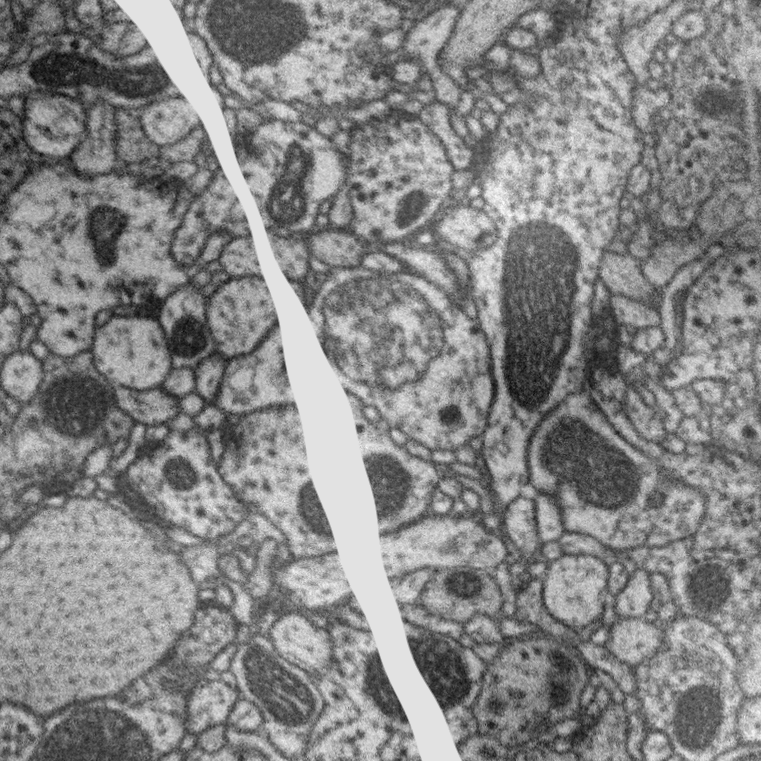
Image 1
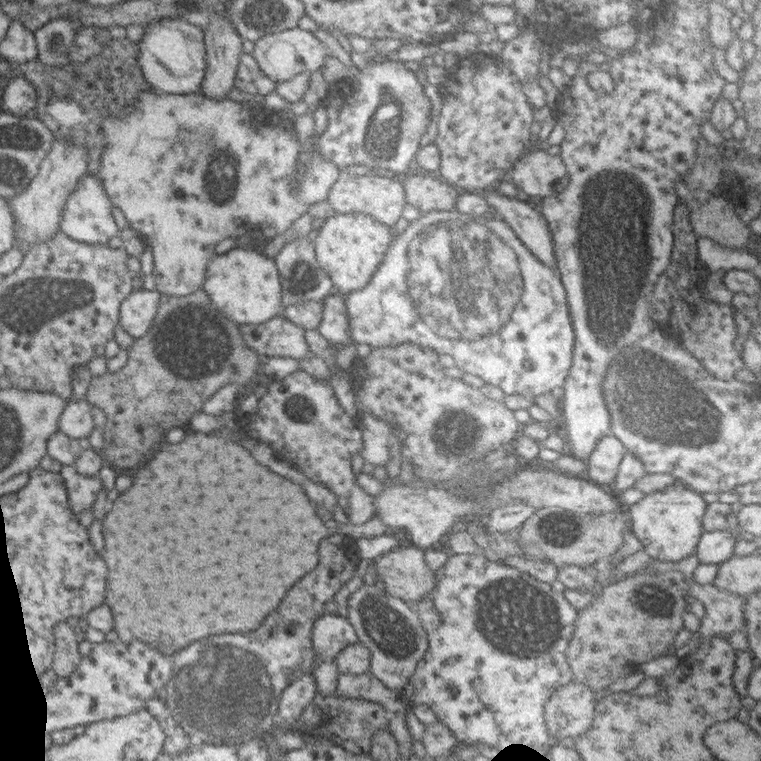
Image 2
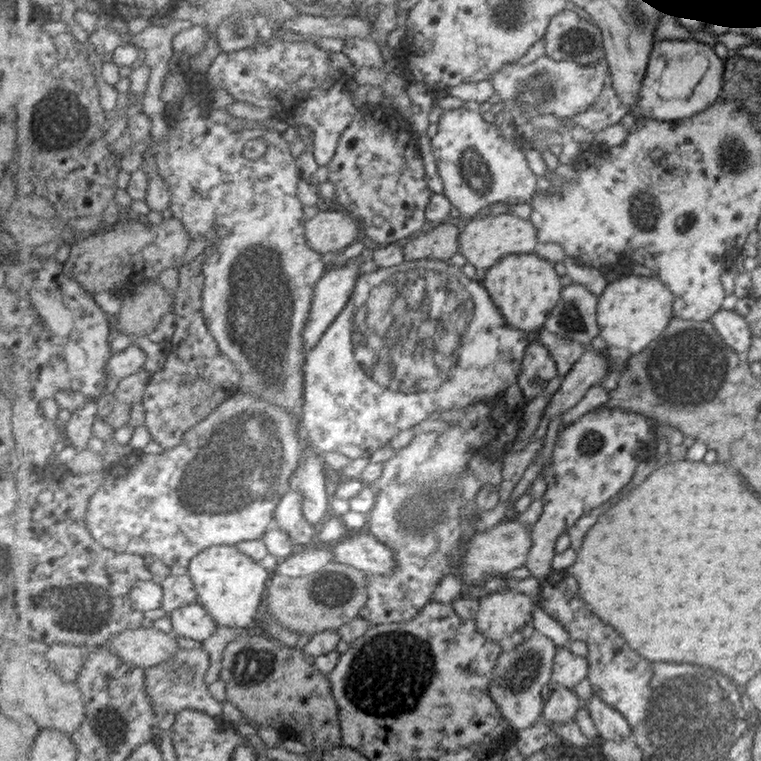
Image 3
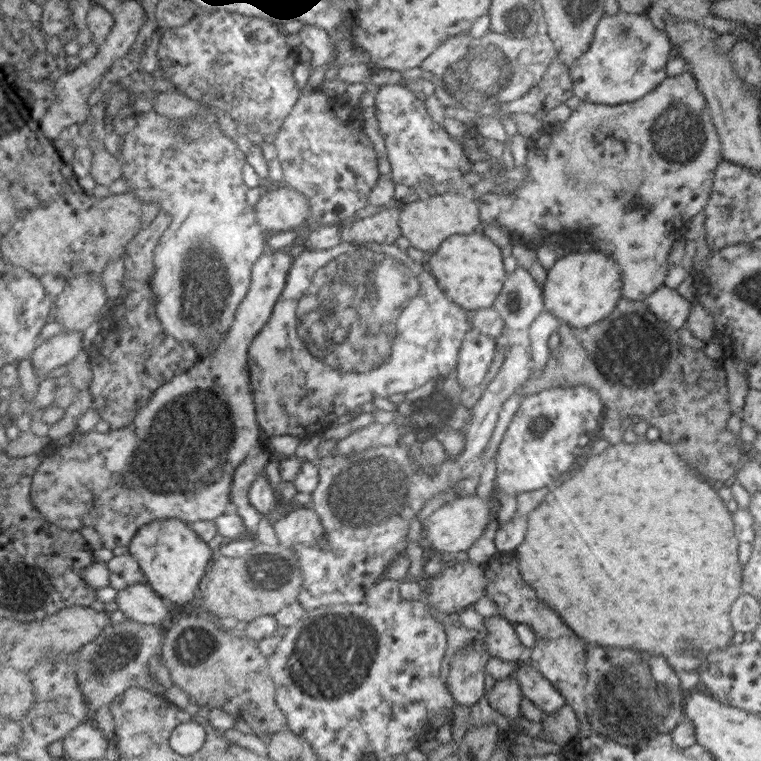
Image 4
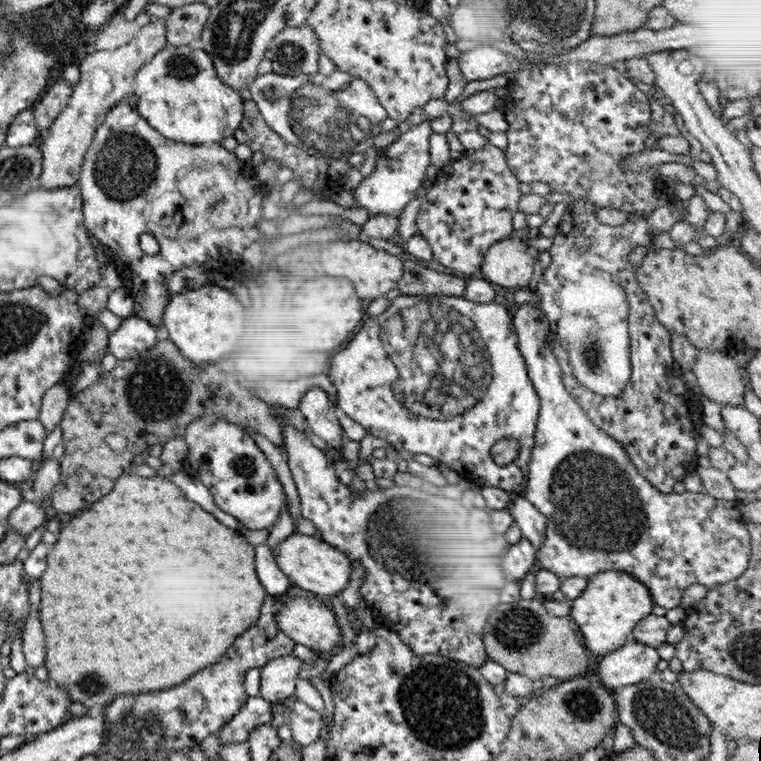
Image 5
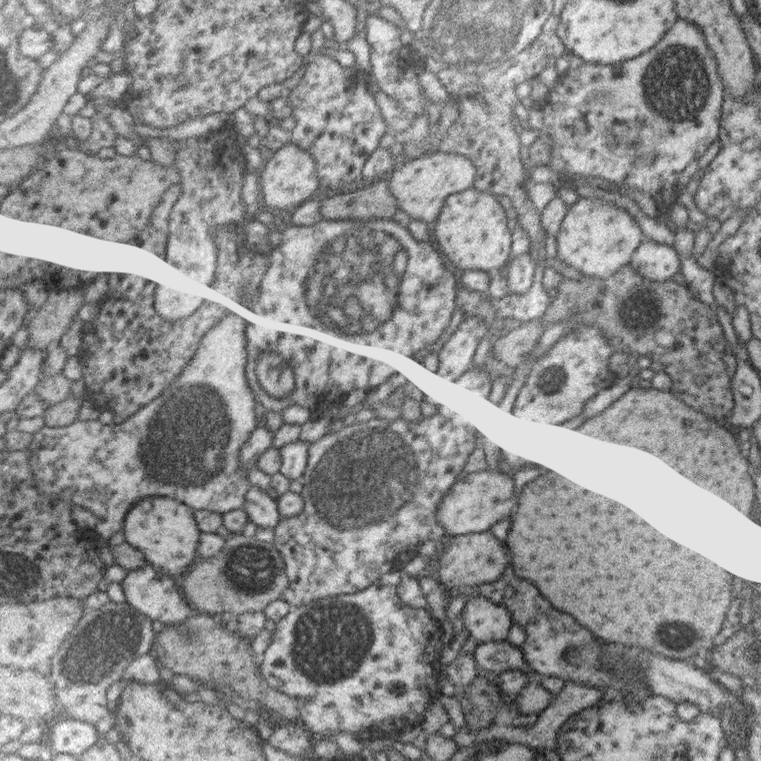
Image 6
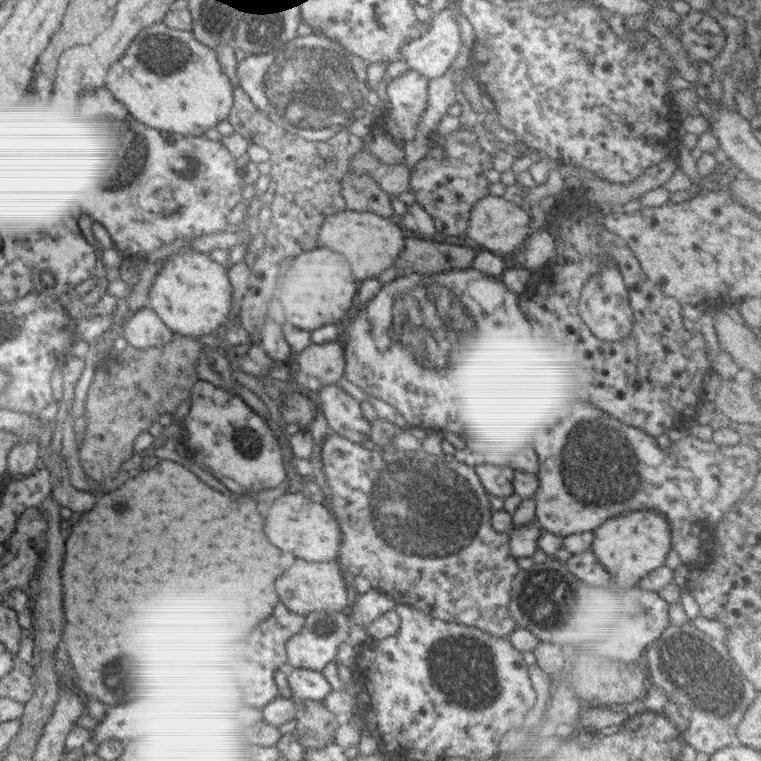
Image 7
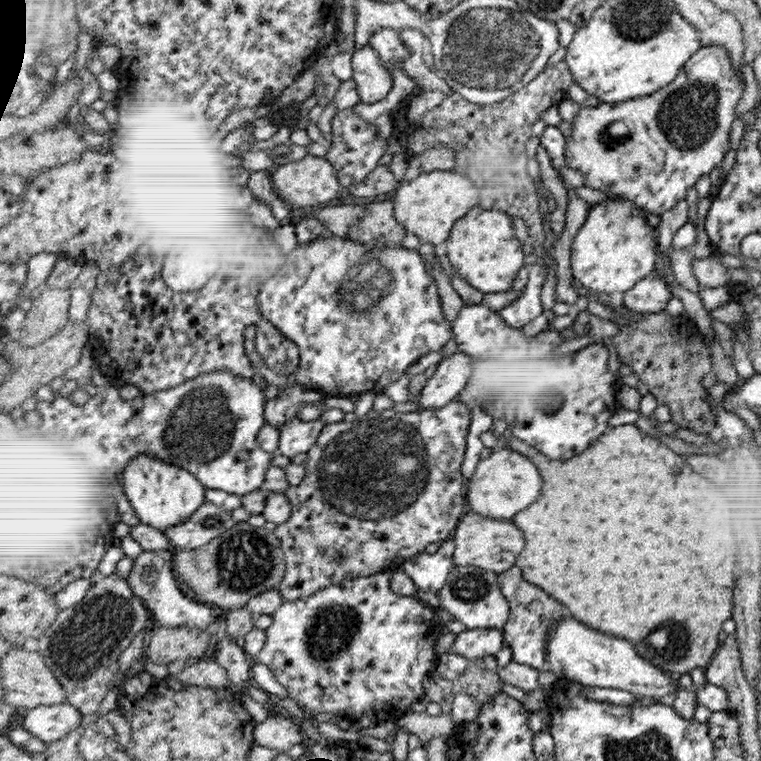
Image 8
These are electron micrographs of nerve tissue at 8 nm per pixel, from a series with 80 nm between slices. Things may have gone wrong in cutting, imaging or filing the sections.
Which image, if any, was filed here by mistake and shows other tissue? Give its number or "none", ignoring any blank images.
none

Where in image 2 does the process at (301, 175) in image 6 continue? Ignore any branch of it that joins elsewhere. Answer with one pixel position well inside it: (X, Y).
(540, 176)

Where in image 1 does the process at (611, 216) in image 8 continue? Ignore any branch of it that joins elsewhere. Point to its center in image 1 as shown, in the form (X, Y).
(129, 351)

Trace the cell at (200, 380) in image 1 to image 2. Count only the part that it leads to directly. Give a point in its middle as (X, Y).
(333, 326)

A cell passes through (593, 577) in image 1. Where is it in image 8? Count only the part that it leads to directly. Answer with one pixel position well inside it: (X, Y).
(162, 496)

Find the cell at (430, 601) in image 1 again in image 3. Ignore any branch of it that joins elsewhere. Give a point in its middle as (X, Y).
(325, 600)

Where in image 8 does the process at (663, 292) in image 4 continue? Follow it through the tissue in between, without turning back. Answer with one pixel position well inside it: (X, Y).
(651, 296)

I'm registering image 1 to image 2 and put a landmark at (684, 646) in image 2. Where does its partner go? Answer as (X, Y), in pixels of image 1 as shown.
(585, 708)

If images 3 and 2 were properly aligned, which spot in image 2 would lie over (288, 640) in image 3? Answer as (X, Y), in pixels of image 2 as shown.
(615, 577)

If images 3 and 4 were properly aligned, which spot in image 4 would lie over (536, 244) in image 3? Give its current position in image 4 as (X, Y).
(481, 225)

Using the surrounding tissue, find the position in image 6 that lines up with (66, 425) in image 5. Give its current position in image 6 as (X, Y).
(729, 342)

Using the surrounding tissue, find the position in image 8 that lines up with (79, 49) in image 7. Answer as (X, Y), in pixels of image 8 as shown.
(724, 13)

